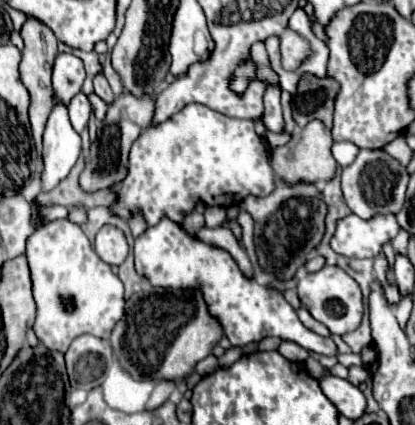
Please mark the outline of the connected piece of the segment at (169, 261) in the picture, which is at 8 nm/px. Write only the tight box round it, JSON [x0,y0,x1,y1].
[134,217,336,355]

